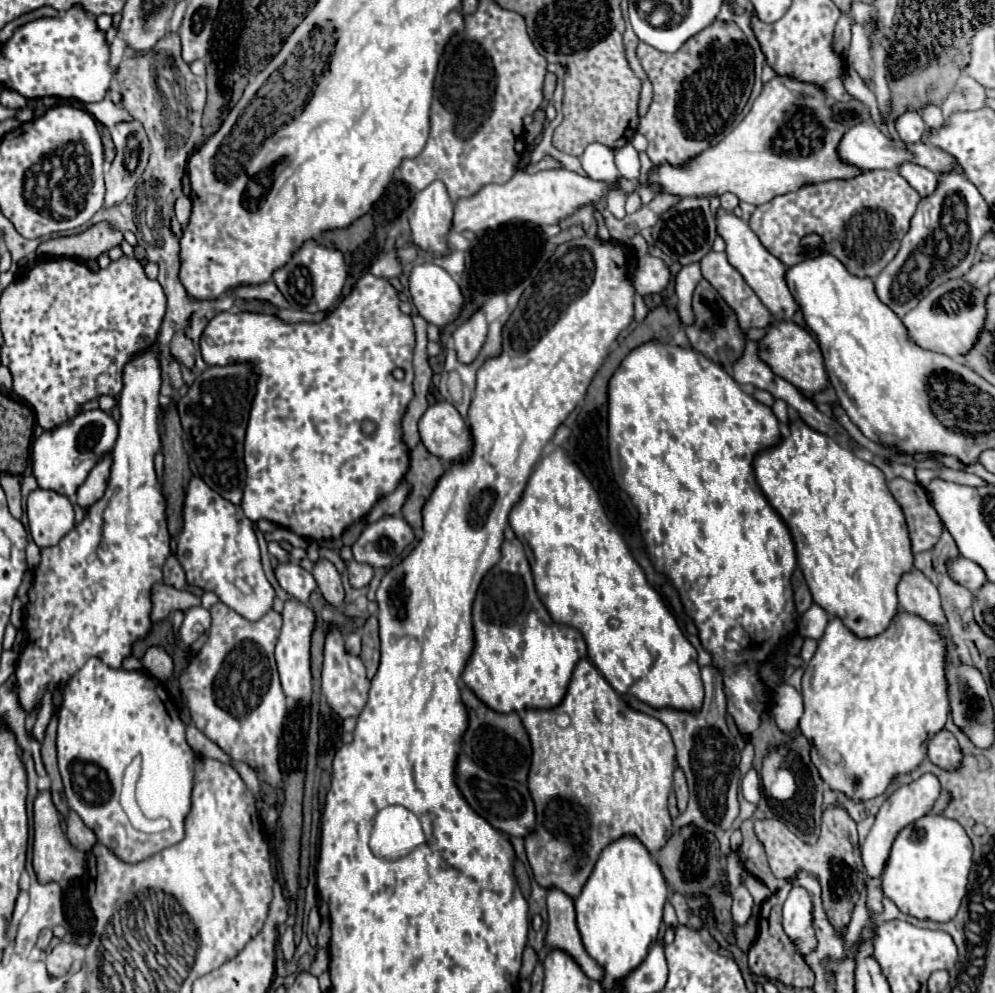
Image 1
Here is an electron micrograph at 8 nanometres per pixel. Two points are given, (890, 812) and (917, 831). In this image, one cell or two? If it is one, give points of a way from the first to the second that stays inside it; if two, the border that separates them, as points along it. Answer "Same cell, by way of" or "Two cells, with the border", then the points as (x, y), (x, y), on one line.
Two cells, with the border (884, 896), (881, 889), (881, 873), (885, 868), (886, 860), (889, 858), (890, 848), (895, 837), (897, 837), (898, 832), (903, 827), (931, 812)

